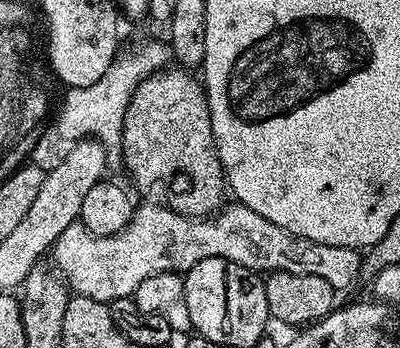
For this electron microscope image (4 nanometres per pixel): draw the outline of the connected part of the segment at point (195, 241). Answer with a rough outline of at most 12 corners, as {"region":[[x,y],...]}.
{"region":[[141,202],[117,235],[71,223],[50,250],[77,295],[111,304],[154,273],[222,257],[257,273],[360,279],[245,203],[193,217]]}

